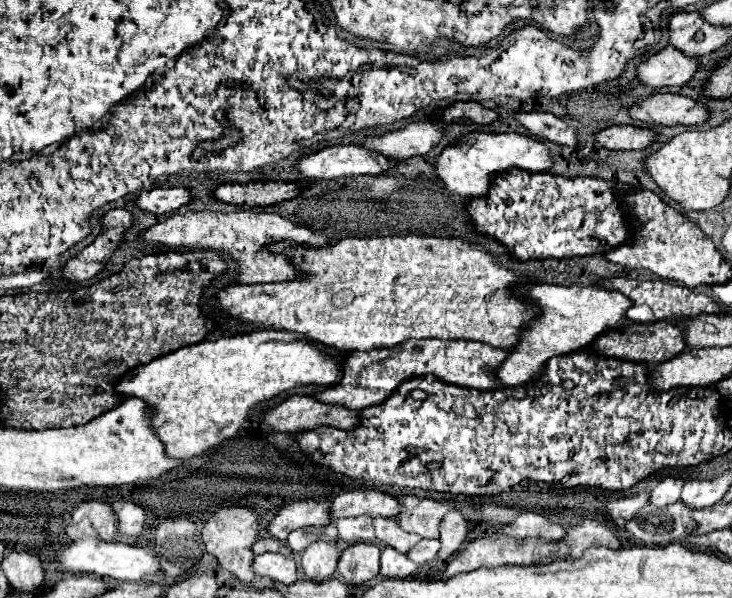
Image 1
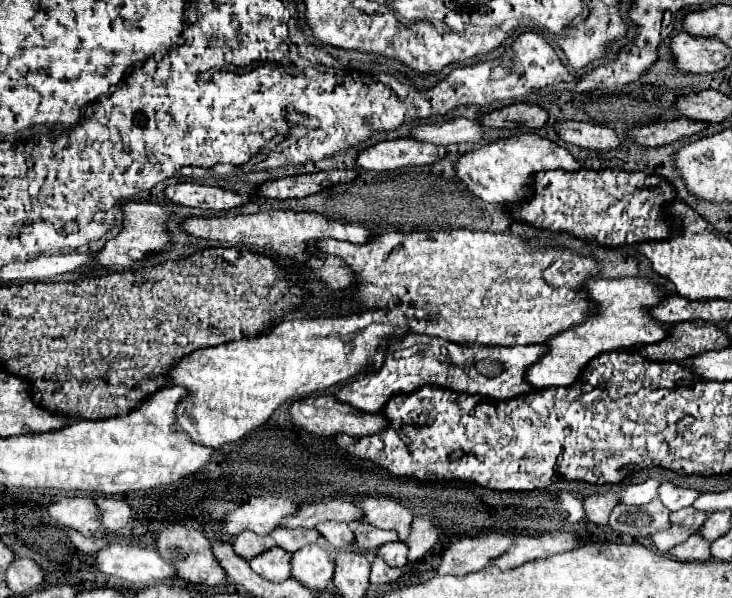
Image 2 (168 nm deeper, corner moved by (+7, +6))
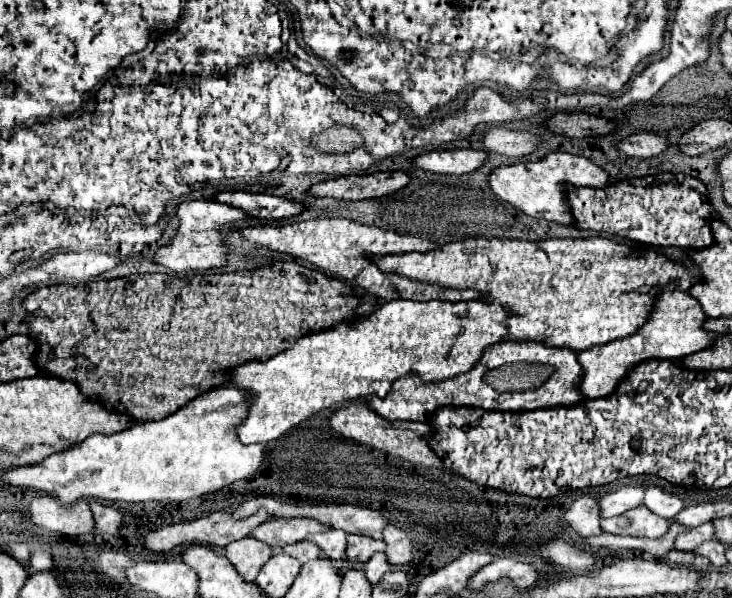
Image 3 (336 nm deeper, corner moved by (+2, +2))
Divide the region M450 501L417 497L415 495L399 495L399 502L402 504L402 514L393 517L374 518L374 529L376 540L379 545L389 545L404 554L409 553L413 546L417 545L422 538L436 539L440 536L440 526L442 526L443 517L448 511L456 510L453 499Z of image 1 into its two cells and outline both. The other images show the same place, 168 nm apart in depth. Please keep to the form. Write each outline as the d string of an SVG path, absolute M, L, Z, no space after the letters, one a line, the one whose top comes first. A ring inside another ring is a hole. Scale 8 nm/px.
M399 495L402 514L397 515L398 523L405 531L417 533L421 538L436 539L440 536L440 526L448 511L456 510L453 499L450 501Z
M393 517L374 518L374 529L379 545L389 545L404 554L409 553L422 539L417 533L401 528L398 519Z

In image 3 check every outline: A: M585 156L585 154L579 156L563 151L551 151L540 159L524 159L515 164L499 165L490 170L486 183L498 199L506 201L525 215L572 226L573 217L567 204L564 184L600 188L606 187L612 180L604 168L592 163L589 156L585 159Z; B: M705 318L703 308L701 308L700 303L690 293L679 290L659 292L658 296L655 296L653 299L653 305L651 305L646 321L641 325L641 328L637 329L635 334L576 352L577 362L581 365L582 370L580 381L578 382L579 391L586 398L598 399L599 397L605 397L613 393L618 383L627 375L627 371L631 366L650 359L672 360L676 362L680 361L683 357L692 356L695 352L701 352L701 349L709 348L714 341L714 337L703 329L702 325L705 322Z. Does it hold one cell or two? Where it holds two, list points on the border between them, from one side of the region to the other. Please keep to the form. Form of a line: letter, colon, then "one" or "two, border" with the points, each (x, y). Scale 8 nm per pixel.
A: one
B: one

